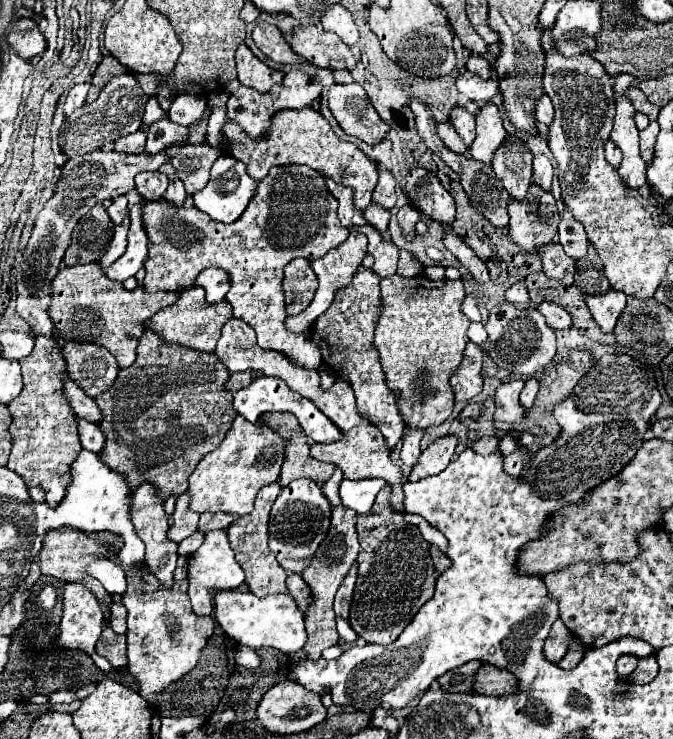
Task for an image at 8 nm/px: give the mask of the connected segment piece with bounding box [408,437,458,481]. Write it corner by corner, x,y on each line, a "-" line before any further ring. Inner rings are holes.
442,437
434,441
426,451
422,451
418,465
414,465
408,475
408,481
420,481
428,475
438,475
440,471
444,471
452,461
456,445
458,445
456,437

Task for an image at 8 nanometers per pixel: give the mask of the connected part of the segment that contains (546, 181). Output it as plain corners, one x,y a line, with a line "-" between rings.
534,155
534,181
550,191
550,185
552,185
552,163
546,155

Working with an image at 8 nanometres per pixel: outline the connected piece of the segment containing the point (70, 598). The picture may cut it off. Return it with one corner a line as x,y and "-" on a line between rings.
84,583
64,585
64,615
58,625
58,647
82,649
94,653
94,645
102,633
104,613
98,599

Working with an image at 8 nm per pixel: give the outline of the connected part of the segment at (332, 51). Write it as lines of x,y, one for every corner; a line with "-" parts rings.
318,25
294,27
290,47
308,63
324,69
348,69
356,67
350,47
332,31
324,31

